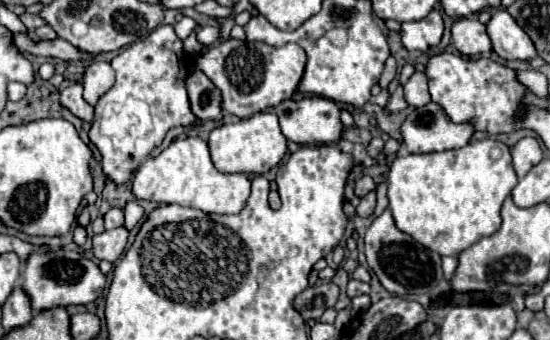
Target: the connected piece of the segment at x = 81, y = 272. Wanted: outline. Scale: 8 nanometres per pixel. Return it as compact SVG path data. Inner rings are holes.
M62 248L50 252L32 254L24 266L24 284L22 288L30 296L32 310L48 310L54 306L70 306L70 304L90 304L98 296L102 296L106 276L100 272L98 264L84 258L78 252L68 252Z

